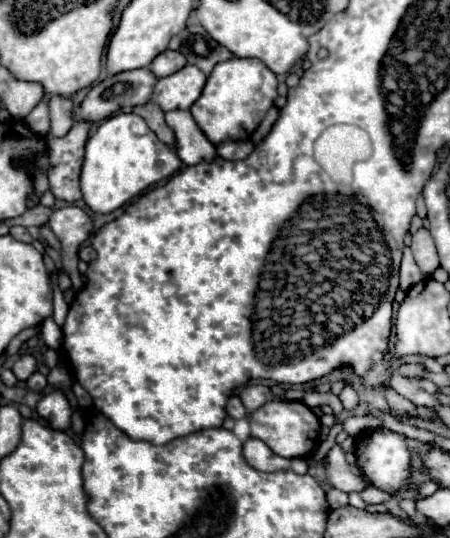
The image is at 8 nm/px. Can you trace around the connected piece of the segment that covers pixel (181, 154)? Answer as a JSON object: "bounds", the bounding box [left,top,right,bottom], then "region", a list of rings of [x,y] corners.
{"bounds":[166,110,216,164],"region":[[[188,110],[166,112],[166,124],[176,134],[176,154],[184,164],[198,164],[216,158],[216,146],[198,128]]]}

